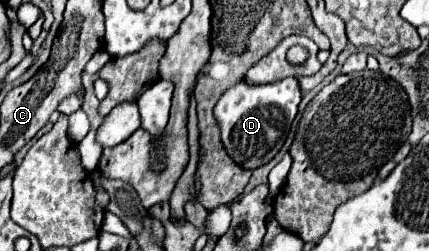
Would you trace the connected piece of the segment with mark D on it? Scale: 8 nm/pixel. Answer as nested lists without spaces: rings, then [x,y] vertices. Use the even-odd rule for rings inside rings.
[[[287,77],[279,83],[249,87],[249,83],[239,83],[223,93],[215,105],[215,119],[221,129],[221,141],[227,155],[243,169],[257,169],[269,163],[287,139],[287,131],[295,121],[297,107],[303,99],[299,81]]]

